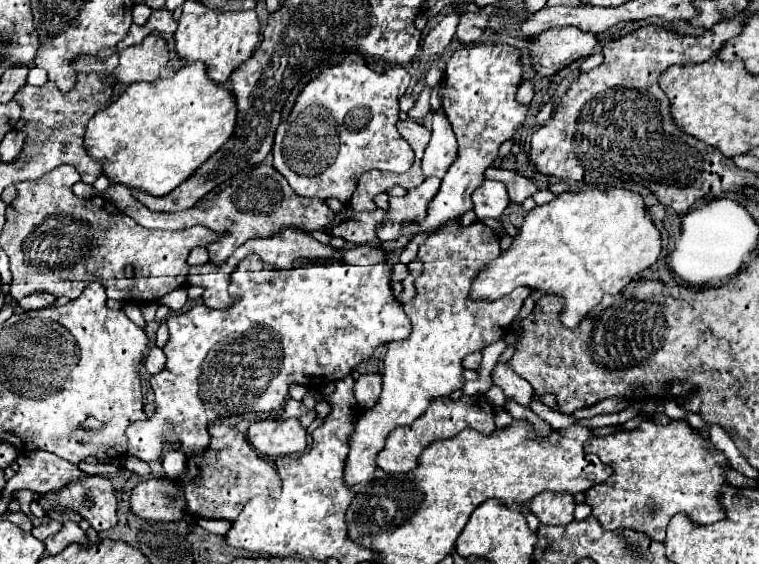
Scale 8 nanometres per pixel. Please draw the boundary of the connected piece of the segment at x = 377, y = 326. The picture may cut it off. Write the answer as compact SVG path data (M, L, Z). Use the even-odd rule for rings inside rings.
M249 254L249 256L245 256L237 264L235 272L231 274L229 296L233 298L233 306L231 308L213 310L213 308L207 308L205 304L199 304L199 306L193 306L187 312L181 312L181 314L175 314L175 316L167 318L169 340L161 348L165 352L165 356L167 356L167 362L165 362L165 368L159 374L151 376L151 388L155 392L157 410L145 422L135 422L135 424L131 424L127 428L129 444L127 444L125 456L135 456L135 458L139 458L143 462L151 462L151 460L155 460L155 458L159 458L163 454L163 448L167 444L175 444L175 442L181 444L181 452L187 454L187 456L189 454L203 454L203 448L207 448L207 444L209 444L207 426L211 422L227 418L227 416L247 414L247 412L277 412L279 408L283 408L283 404L287 400L287 388L291 384L301 384L301 386L307 386L307 388L323 388L329 382L343 380L347 374L351 374L351 370L359 362L371 358L379 344L387 344L387 342L393 342L393 340L403 340L411 332L411 322L405 316L405 312L401 308L401 302L391 292L389 264L387 262L383 262L383 264L369 264L369 266L351 266L351 264L345 264L343 260L329 260L329 264L313 264L313 266L299 266L299 268L277 270L277 268L271 268L271 264L263 262L259 256Z

